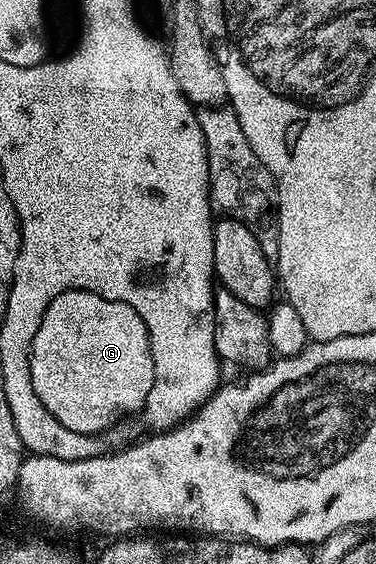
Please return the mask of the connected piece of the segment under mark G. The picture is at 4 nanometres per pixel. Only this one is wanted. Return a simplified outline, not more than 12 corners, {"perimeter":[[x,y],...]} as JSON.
{"perimeter":[[65,291],[29,376],[66,429],[141,412],[155,384],[126,302]]}

